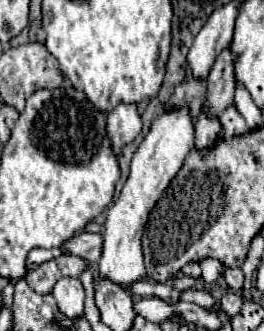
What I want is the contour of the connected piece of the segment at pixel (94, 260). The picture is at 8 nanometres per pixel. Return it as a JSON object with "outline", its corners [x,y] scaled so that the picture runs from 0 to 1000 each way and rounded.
{"outline":[[[311,701],[295,713],[280,713],[273,725],[258,725],[242,737],[242,755],[258,767],[280,767],[280,773],[303,773],[303,779],[326,779],[348,810],[371,804],[371,785],[386,773],[386,707],[333,707],[333,701]]]}

